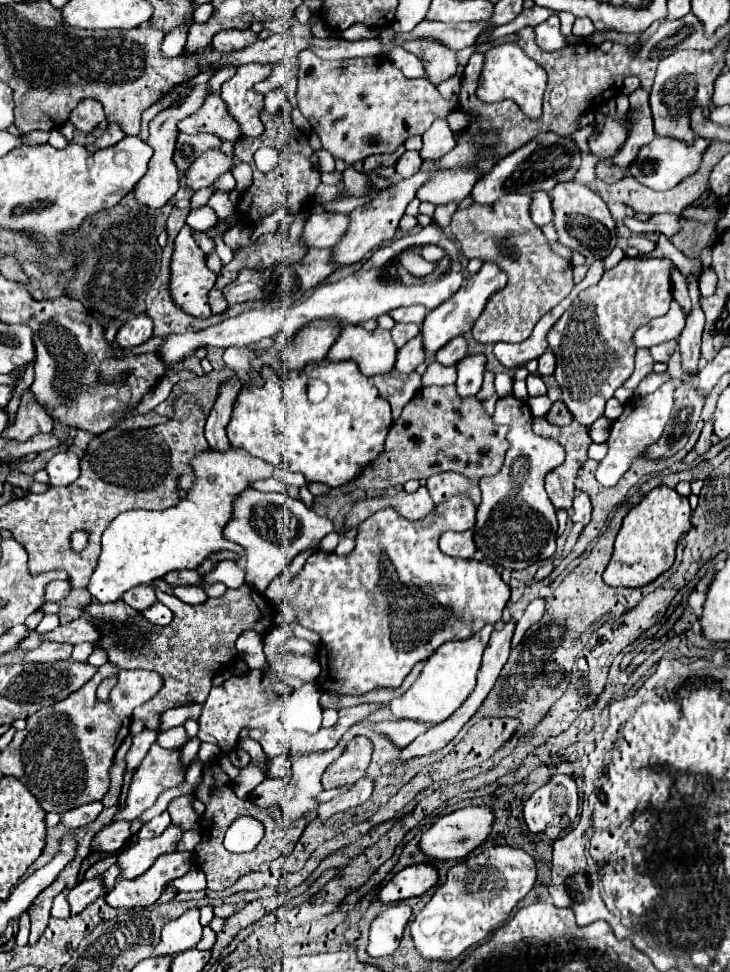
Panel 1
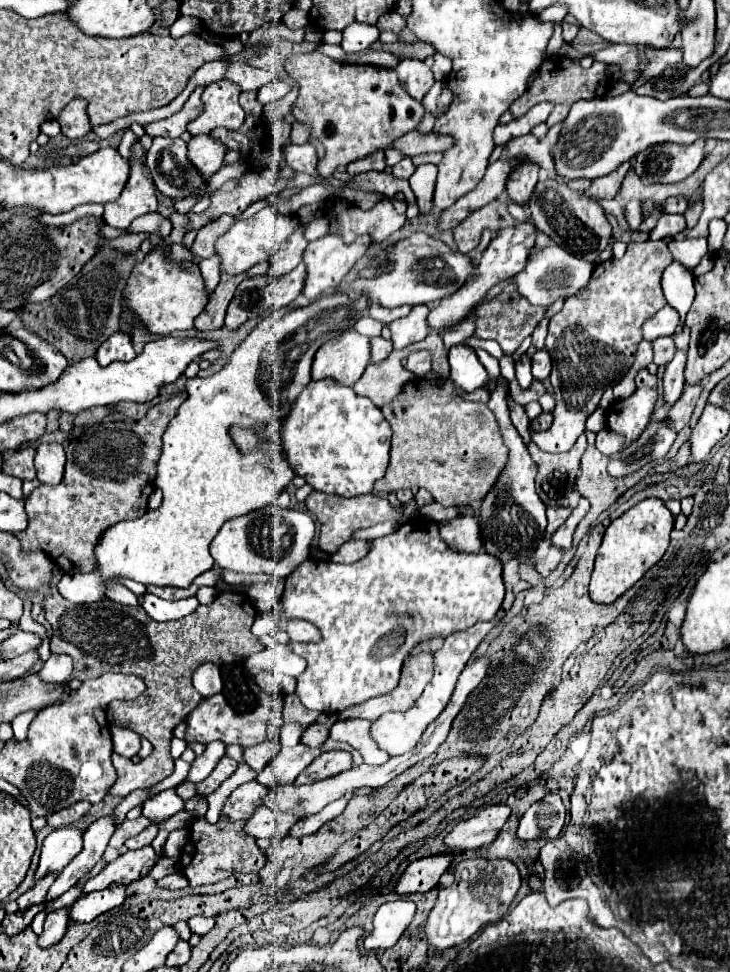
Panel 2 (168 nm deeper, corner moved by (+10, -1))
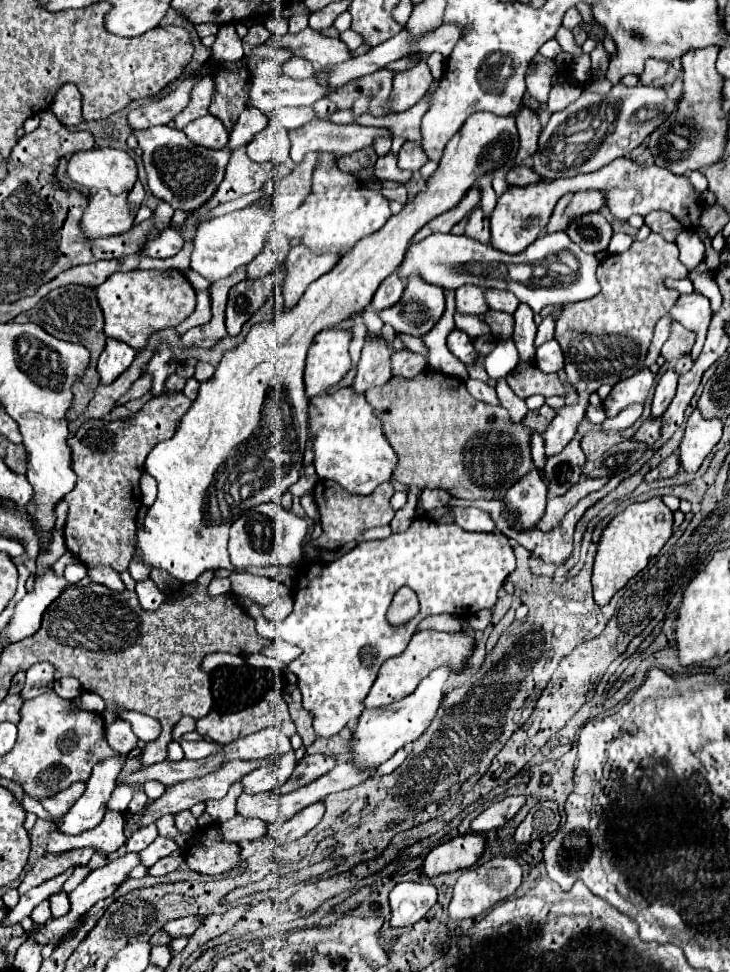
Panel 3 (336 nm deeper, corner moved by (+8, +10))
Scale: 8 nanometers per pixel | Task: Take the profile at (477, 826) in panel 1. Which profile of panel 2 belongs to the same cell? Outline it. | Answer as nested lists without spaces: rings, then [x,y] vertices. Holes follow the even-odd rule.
[[[494,804],[472,816],[470,820],[464,820],[454,826],[454,830],[446,836],[448,850],[462,852],[462,850],[474,850],[484,844],[490,844],[496,840],[500,828],[510,818],[512,810],[504,804]]]

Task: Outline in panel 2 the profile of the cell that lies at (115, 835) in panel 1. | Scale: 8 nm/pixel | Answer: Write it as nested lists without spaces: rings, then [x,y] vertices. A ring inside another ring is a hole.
[[[140,816],[140,818],[136,818],[136,820],[126,820],[126,822],[120,824],[120,826],[116,828],[116,832],[112,834],[110,846],[112,846],[112,848],[120,848],[128,838],[140,834],[140,832],[146,830],[150,824],[152,824],[152,820],[148,820],[146,816]]]

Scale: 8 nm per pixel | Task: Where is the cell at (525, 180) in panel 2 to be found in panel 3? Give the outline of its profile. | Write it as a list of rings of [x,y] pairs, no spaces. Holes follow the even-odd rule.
[[[522,107],[516,113],[516,125],[518,125],[518,135],[520,135],[520,147],[518,147],[514,163],[520,165],[538,151],[538,137],[540,137],[542,125],[540,125],[536,113],[526,107]]]

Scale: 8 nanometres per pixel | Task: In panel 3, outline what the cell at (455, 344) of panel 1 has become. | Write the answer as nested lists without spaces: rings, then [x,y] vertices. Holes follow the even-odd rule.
[[[402,349],[402,351],[394,351],[392,353],[392,369],[394,369],[394,375],[416,377],[426,367],[428,367],[428,361],[420,353],[414,353],[410,349]]]

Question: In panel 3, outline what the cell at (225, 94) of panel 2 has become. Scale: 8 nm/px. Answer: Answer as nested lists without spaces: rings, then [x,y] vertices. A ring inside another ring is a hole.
[[[202,77],[202,79],[194,85],[194,89],[192,89],[192,93],[190,93],[190,105],[174,119],[176,127],[178,127],[178,129],[184,129],[184,127],[186,127],[190,121],[194,121],[196,117],[206,115],[210,103],[212,103],[212,99],[214,99],[214,93],[216,93],[216,83],[214,83],[214,79],[212,79],[212,77]]]

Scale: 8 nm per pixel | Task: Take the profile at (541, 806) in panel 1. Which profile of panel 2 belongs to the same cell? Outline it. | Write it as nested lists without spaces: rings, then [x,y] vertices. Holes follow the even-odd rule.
[[[546,794],[544,802],[536,802],[528,808],[528,812],[520,818],[518,838],[520,840],[534,840],[534,838],[558,838],[564,826],[566,810],[558,794]]]

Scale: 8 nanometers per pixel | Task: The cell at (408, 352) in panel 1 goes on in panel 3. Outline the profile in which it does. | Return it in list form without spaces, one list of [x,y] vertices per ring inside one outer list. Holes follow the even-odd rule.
[[[410,277],[402,301],[380,311],[380,319],[396,331],[420,337],[428,333],[444,313],[444,291],[436,285],[426,285],[418,277]]]

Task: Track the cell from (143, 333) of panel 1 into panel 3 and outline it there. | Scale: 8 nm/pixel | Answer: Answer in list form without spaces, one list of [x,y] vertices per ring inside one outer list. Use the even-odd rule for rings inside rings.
[[[108,339],[106,347],[98,359],[98,375],[100,383],[112,383],[134,359],[136,351],[122,341]]]

